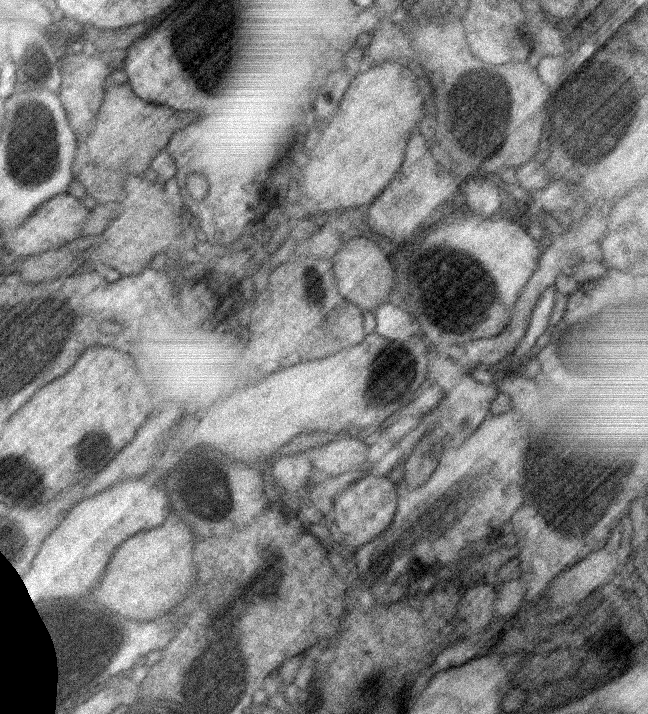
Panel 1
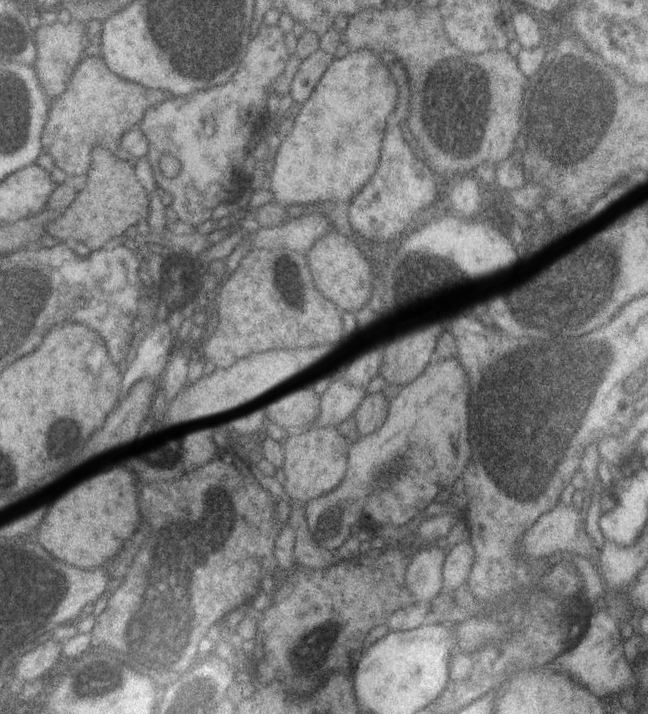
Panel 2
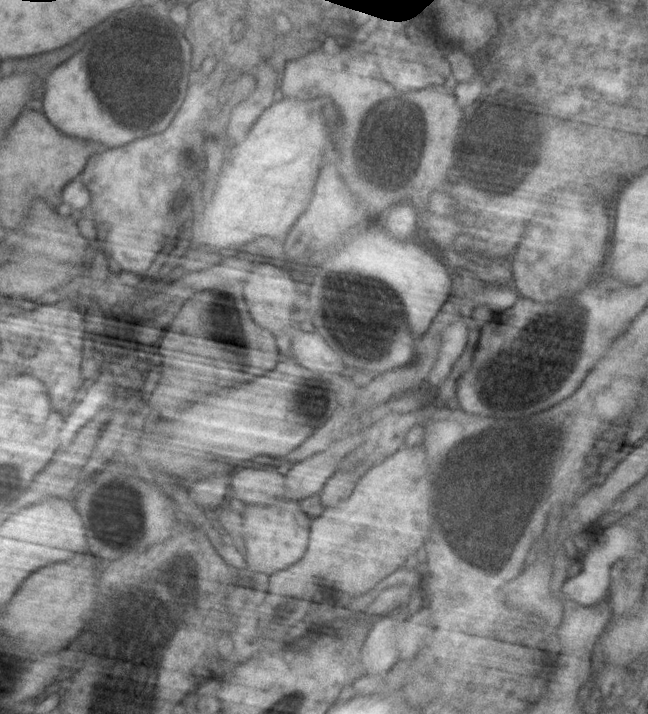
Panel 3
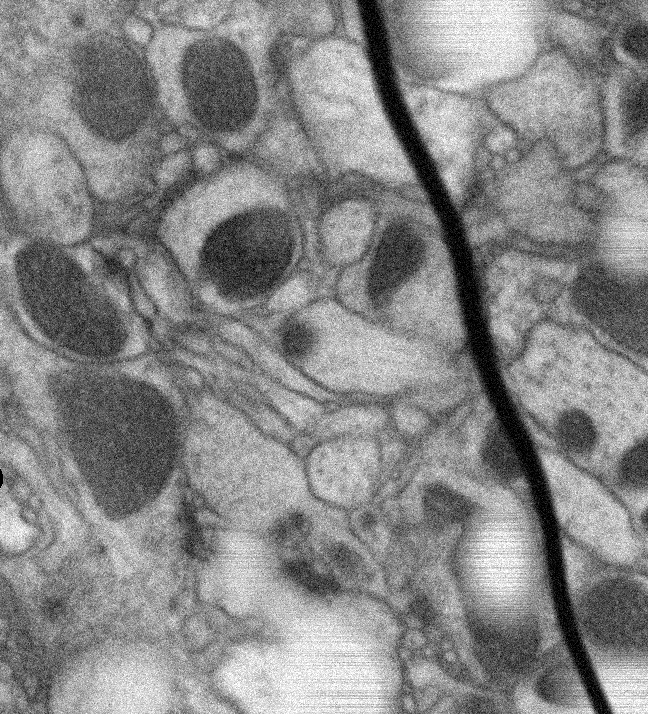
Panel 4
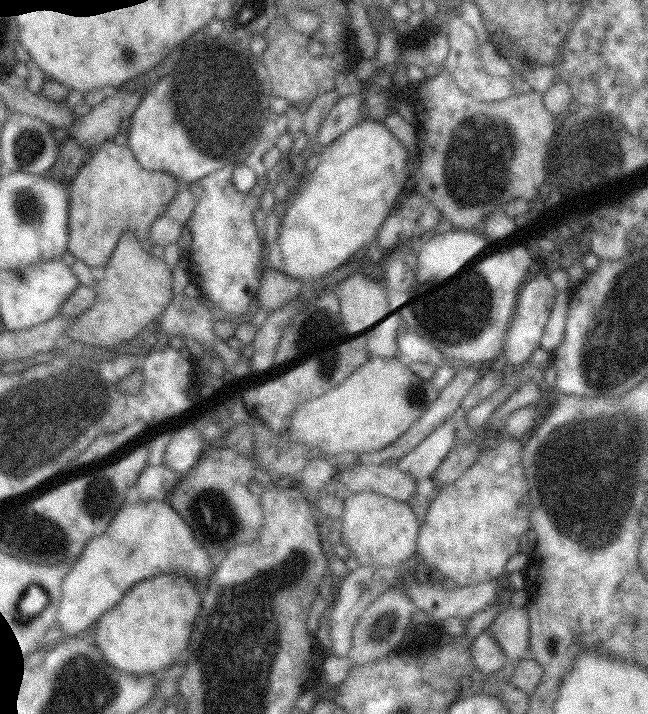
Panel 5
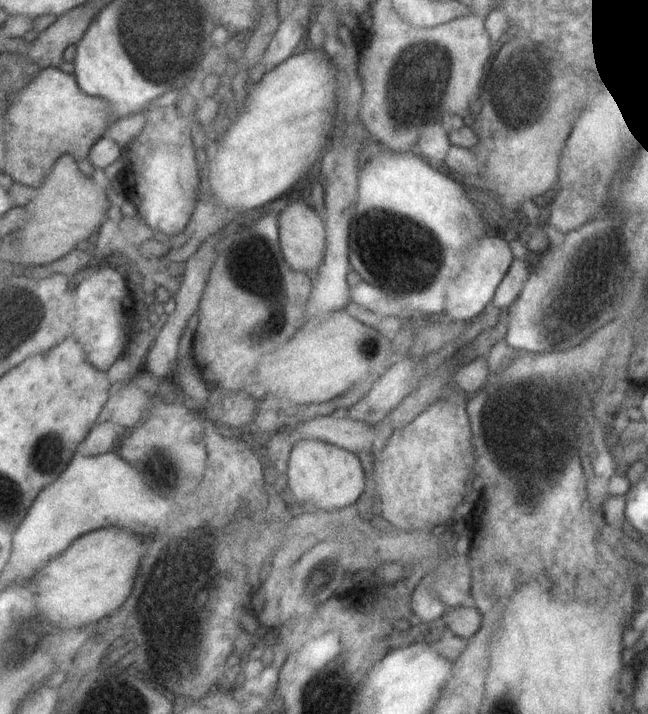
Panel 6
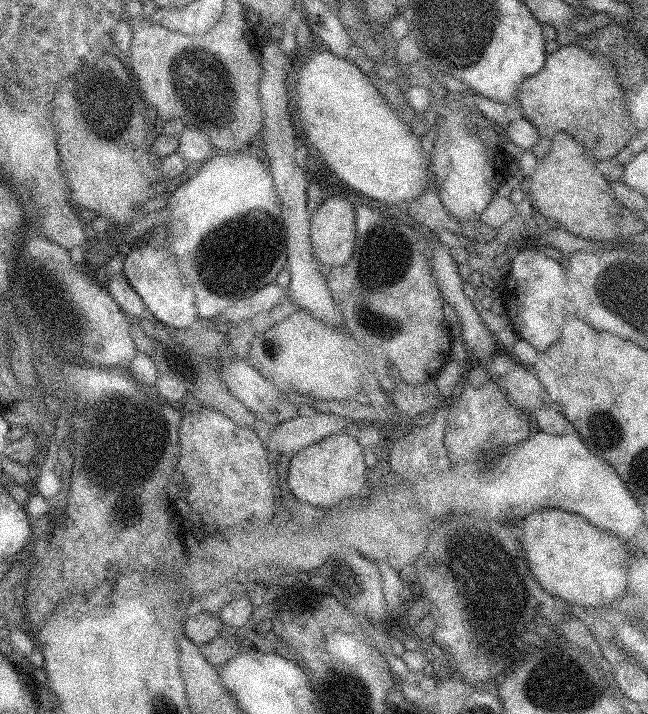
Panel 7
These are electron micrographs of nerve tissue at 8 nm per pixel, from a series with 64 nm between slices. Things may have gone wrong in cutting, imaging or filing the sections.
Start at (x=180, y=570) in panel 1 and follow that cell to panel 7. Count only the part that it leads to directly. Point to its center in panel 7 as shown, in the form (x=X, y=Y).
(x=587, y=566)

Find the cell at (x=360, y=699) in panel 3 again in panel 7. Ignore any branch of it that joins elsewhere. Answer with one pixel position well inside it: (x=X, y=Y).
(x=277, y=694)

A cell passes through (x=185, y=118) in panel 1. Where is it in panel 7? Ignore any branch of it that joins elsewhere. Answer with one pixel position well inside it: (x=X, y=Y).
(x=579, y=93)

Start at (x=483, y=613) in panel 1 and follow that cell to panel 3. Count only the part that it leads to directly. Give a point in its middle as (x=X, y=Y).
(x=380, y=652)

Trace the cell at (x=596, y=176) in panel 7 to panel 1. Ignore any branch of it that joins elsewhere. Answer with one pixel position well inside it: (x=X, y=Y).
(x=149, y=224)

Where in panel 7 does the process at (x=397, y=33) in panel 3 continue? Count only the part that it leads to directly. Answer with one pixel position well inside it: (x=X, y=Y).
(x=198, y=17)

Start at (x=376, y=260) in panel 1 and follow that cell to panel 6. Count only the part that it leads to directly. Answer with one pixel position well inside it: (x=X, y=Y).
(x=301, y=230)

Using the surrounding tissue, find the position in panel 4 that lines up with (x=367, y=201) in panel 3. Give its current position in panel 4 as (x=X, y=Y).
(x=241, y=140)

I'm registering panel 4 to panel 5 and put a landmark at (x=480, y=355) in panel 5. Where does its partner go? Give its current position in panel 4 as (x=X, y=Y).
(x=221, y=310)

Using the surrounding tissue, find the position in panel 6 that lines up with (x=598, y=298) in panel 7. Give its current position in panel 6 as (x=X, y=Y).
(x=41, y=322)

